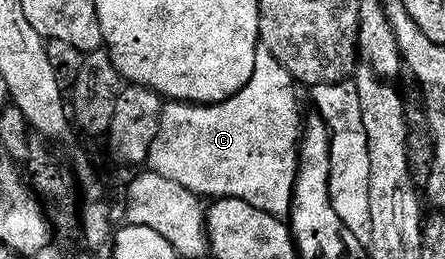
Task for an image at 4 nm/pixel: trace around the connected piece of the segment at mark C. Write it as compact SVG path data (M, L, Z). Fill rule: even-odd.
M258 46L255 73L244 89L239 93L235 93L235 97L231 97L222 103L208 105L169 101L162 106L161 124L157 128L157 136L149 150L148 170L154 171L159 177L167 177L167 181L175 181L175 185L183 185L183 189L187 189L198 197L210 195L208 198L213 201L218 199L238 199L239 201L247 201L247 205L251 205L260 211L265 211L269 215L288 216L293 209L293 187L297 183L297 164L299 162L298 156L295 154L295 135L293 139L293 87L295 88L295 80L289 76L287 69L283 69L283 65L279 65L279 61L275 61L275 57L266 47Z

